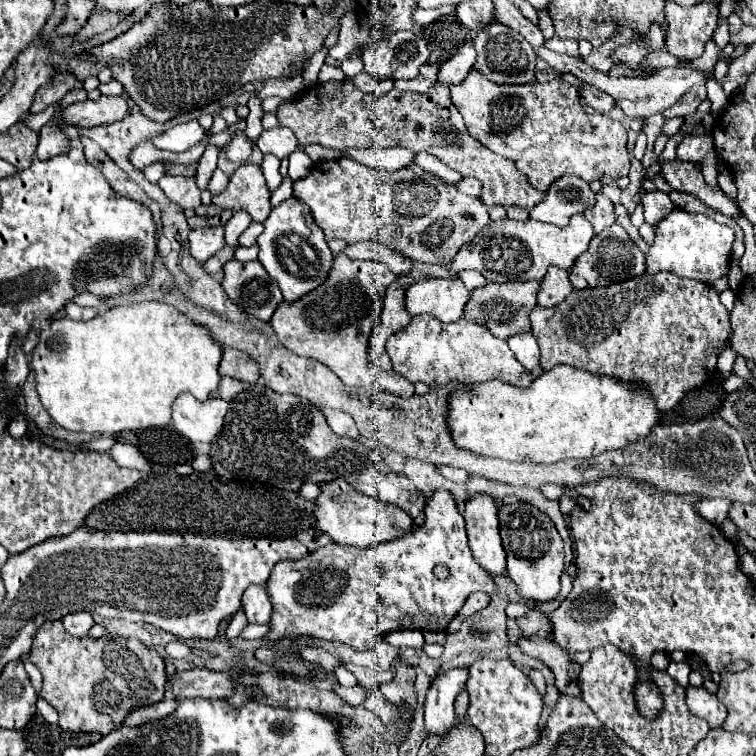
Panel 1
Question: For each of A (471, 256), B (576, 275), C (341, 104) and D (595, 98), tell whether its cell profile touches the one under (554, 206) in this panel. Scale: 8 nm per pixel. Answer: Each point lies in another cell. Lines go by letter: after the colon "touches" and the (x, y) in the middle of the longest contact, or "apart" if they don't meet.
A: touches (553, 224)
B: apart
C: touches (538, 203)
D: apart

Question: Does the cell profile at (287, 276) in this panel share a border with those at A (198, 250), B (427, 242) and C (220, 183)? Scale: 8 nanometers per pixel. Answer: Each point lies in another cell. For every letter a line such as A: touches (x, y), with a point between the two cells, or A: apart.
A: apart
B: touches (313, 217)
C: apart

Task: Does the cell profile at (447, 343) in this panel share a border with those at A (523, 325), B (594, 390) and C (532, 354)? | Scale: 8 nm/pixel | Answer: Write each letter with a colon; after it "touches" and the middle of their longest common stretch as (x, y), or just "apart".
A: touches (485, 327)
B: touches (498, 380)
C: touches (519, 360)

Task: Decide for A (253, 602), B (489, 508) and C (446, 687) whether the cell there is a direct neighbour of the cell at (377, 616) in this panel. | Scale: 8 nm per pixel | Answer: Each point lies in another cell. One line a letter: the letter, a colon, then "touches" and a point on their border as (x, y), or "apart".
A: touches (269, 601)
B: touches (471, 550)
C: apart

